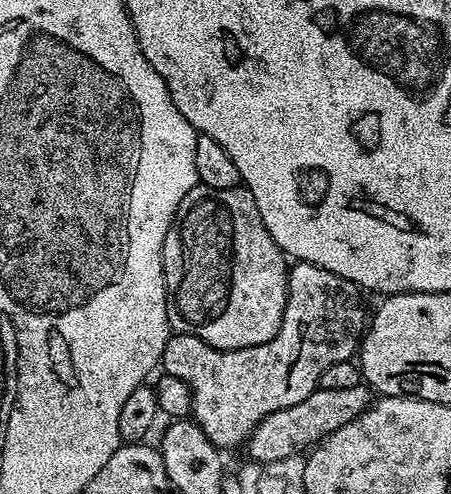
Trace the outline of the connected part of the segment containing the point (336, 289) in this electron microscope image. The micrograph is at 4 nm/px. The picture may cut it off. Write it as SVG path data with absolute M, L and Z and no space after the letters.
M294 261L288 269L288 288L286 290L284 319L280 323L280 331L271 341L268 343L260 343L256 347L244 347L243 349L217 349L208 343L204 343L204 339L196 339L196 335L174 333L168 339L168 343L162 352L162 359L160 362L161 368L164 370L165 376L184 379L184 383L188 383L188 387L192 391L192 407L190 408L192 420L201 427L204 431L204 435L208 437L211 443L218 446L219 450L222 451L227 451L226 449L232 448L233 445L241 446L250 438L252 430L254 430L265 417L272 415L272 411L287 409L296 403L301 403L304 399L308 399L308 395L312 395L312 391L318 388L320 375L324 375L325 369L332 367L332 363L351 360L351 358L359 352L360 342L364 336L364 330L368 325L368 313L362 310L361 296L363 297L363 294L360 292L358 286L352 284L348 279L344 279L340 275L332 275L332 271L324 271L324 267L316 267L307 261Z

